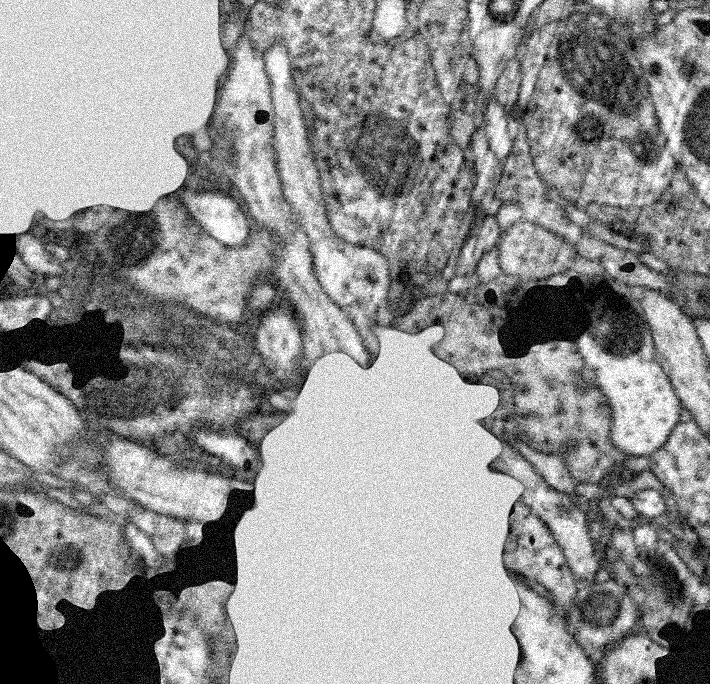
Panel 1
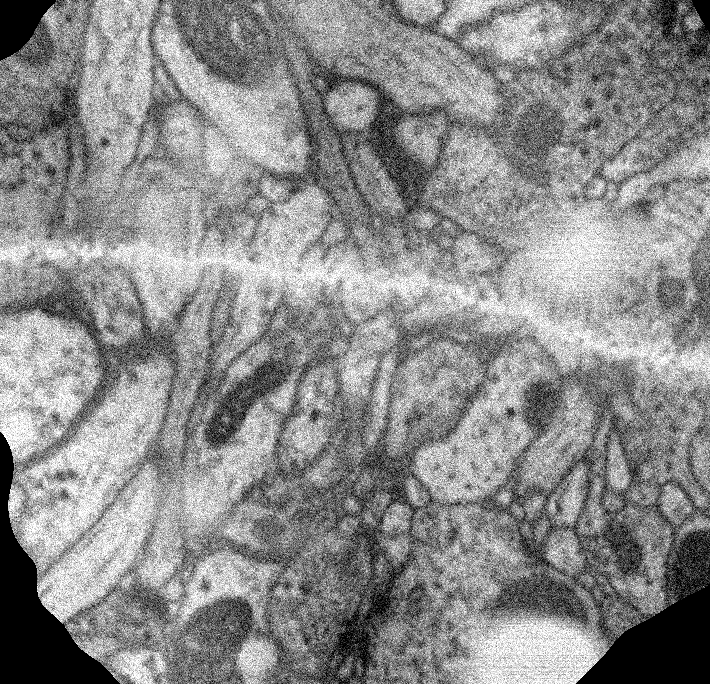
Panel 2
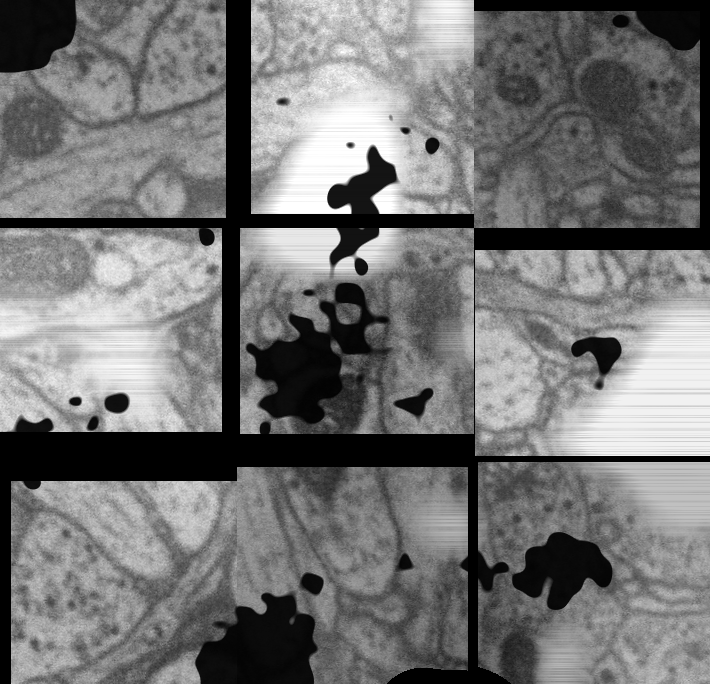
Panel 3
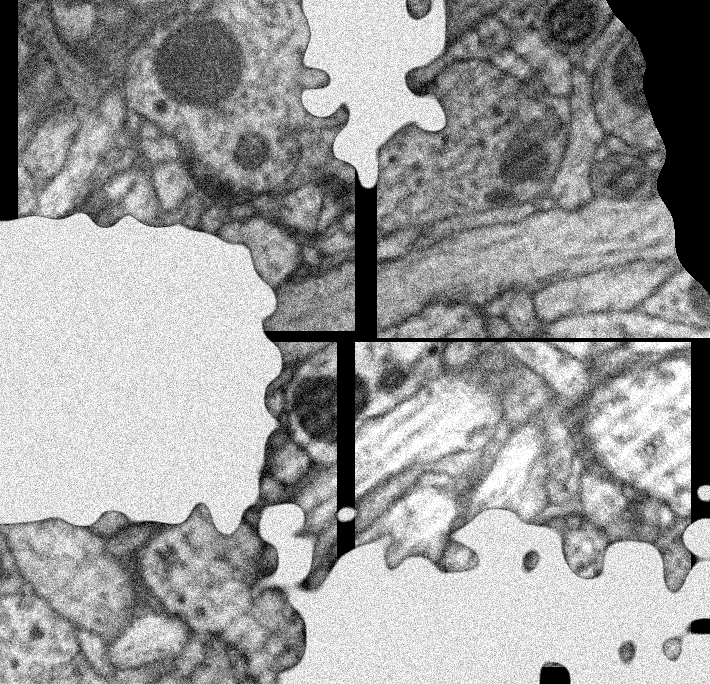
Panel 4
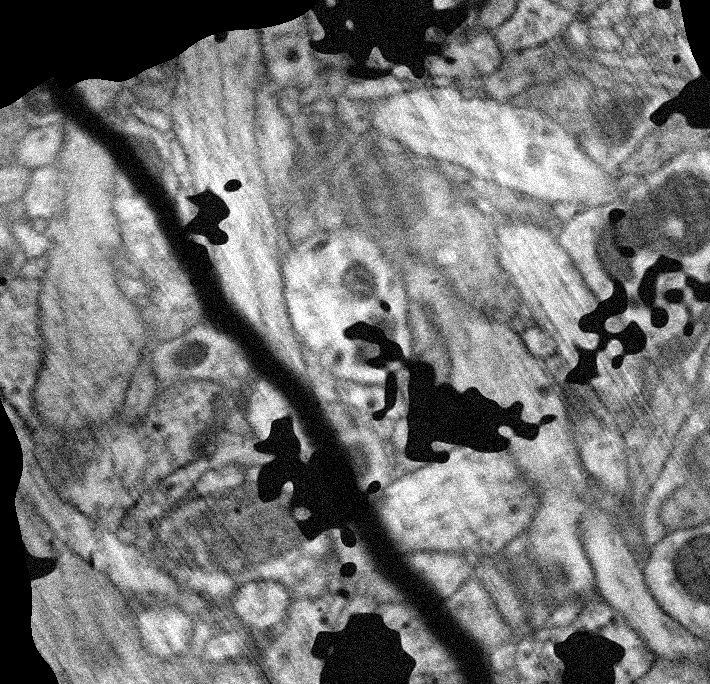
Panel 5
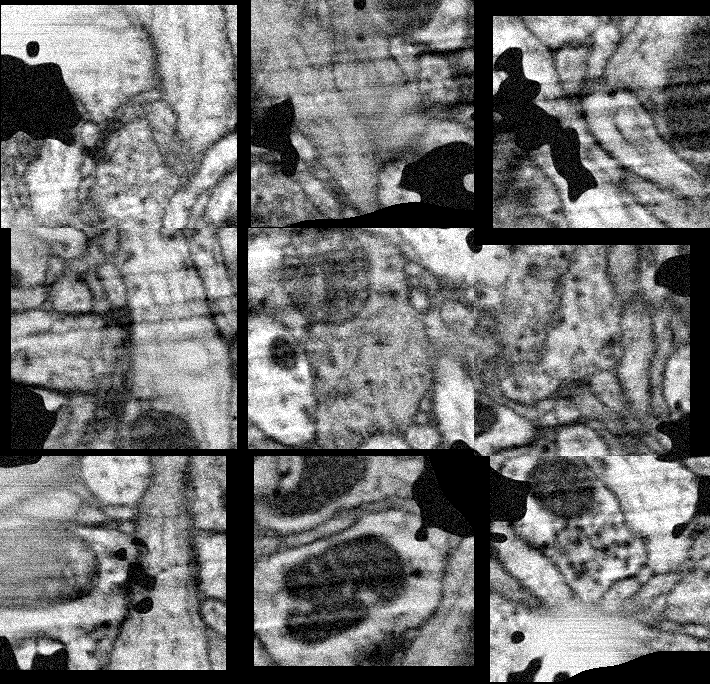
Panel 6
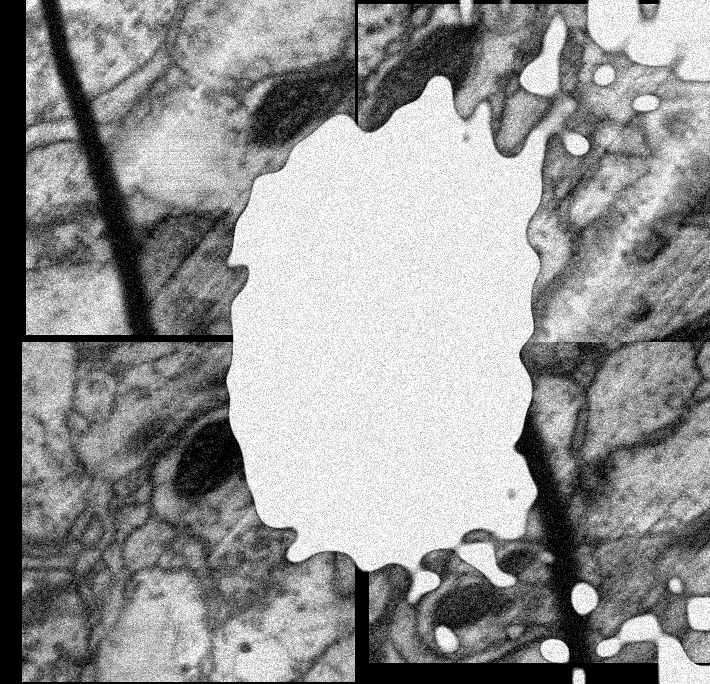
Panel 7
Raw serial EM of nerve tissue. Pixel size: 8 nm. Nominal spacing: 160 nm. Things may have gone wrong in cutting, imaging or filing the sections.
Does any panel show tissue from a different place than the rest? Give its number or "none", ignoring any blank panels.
7

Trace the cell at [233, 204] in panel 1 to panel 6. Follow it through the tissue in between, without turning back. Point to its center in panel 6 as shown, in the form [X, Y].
[554, 501]

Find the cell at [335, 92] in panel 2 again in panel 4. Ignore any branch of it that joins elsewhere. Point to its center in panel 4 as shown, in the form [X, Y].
[151, 637]

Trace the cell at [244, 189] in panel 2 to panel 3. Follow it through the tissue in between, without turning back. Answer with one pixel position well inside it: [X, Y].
[175, 378]

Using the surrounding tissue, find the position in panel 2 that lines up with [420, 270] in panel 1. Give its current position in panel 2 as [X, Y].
[459, 210]

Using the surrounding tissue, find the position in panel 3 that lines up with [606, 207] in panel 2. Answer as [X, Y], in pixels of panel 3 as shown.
[414, 65]

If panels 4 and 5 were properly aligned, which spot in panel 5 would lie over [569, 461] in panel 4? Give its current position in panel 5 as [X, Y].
[458, 89]

